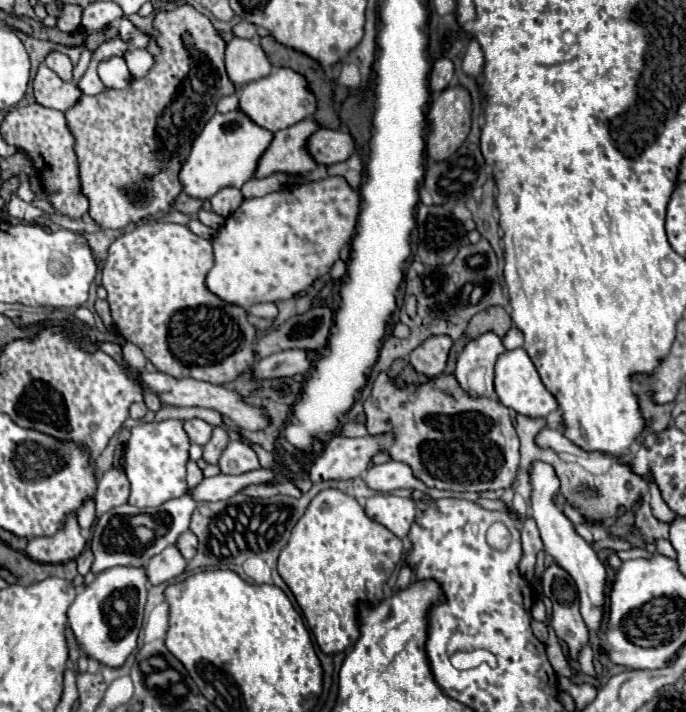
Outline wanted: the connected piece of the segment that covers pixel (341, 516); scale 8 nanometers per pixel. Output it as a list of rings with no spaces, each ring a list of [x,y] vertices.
[[[331,488],[311,500],[279,554],[277,570],[303,610],[321,652],[335,654],[355,644],[359,638],[357,602],[375,604],[383,598],[385,582],[401,554],[401,540],[369,520],[355,498]]]

